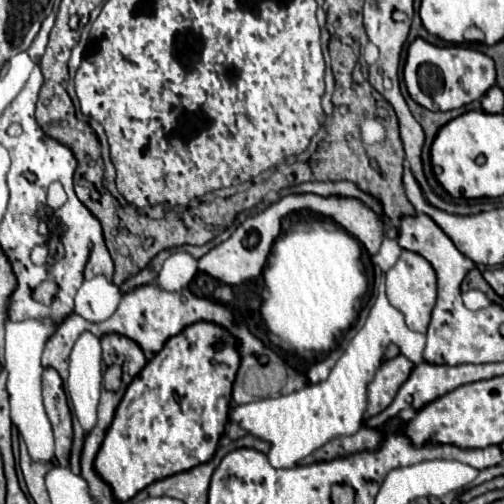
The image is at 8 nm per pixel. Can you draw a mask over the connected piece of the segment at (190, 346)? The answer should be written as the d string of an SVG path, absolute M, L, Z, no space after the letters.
M206 321L194 323L182 333L170 337L164 349L146 363L146 367L128 385L94 461L96 473L106 485L110 485L118 503L130 501L138 491L146 489L158 479L190 471L192 467L212 459L220 433L228 421L230 393L238 365L240 361L234 337L230 337L226 329Z

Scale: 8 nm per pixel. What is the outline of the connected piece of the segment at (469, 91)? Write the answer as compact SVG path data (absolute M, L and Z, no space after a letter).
M418 37L410 43L406 53L404 83L408 95L418 105L430 111L450 111L480 99L496 83L496 71L494 61L482 51L476 51L466 45L438 47Z

